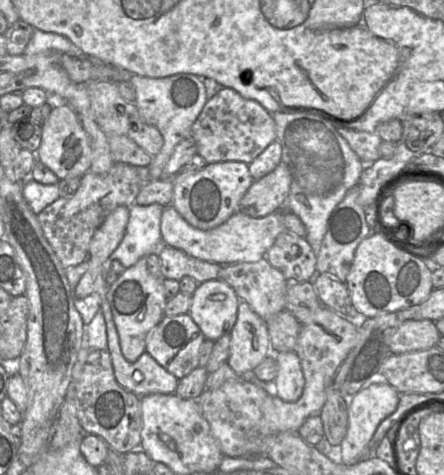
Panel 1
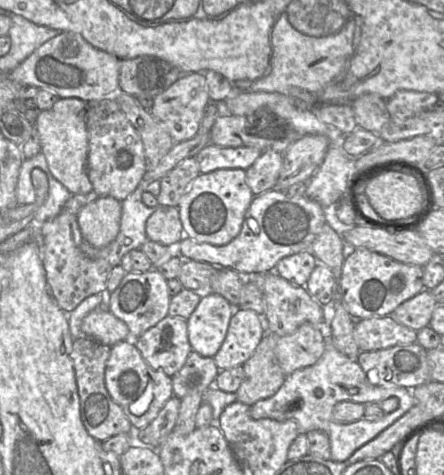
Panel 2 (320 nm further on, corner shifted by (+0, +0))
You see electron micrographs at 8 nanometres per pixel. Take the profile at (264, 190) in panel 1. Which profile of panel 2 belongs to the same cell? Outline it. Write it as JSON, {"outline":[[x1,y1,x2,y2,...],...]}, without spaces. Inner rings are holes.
{"outline":[[299,136,283,153,283,164,274,189,284,191,293,184,307,183,321,166,328,146,326,136]]}

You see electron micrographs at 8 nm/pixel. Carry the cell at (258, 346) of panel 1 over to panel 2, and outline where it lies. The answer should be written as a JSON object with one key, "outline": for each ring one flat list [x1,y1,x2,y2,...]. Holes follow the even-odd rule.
{"outline":[[236,309,226,337,213,357,218,369,242,366,254,353,267,333,262,316,252,310]]}

